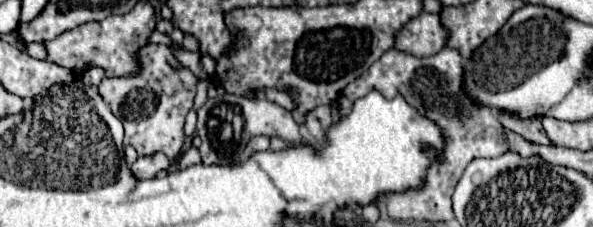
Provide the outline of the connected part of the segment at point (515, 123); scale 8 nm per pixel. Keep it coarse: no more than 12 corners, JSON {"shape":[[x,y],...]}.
{"shape":[[498,113],[506,129],[524,139],[550,145],[538,117],[522,119]]}

